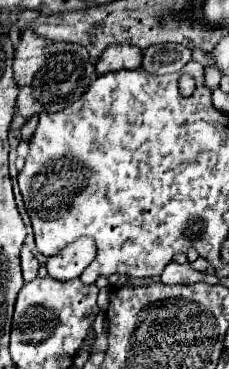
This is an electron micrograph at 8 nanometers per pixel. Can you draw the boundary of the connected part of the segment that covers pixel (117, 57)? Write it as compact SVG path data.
M112 45L100 55L96 63L96 73L106 75L112 71L120 71L120 69L138 69L140 65L142 65L140 49L132 45Z

